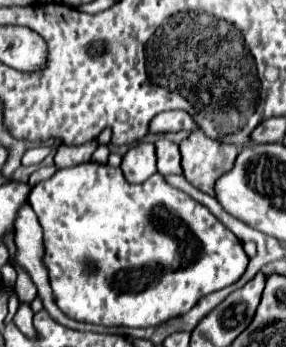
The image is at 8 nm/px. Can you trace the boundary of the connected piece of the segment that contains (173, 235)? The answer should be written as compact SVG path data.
M88 161L88 163L76 165L76 167L58 169L50 179L38 183L30 191L28 197L30 197L28 203L32 205L34 213L38 215L40 225L44 229L44 259L42 261L44 261L44 267L48 271L48 279L50 279L50 285L52 285L54 299L56 299L58 307L68 317L72 317L76 321L98 323L98 325L120 325L120 327L156 327L160 323L166 323L174 317L180 317L180 315L188 313L208 293L220 291L220 289L236 283L242 277L242 273L246 271L246 265L248 265L248 257L242 249L240 239L230 229L226 229L204 205L200 205L188 193L168 185L160 173L152 175L142 185L132 185L124 179L120 167L110 167L110 165L100 165L100 163Z

